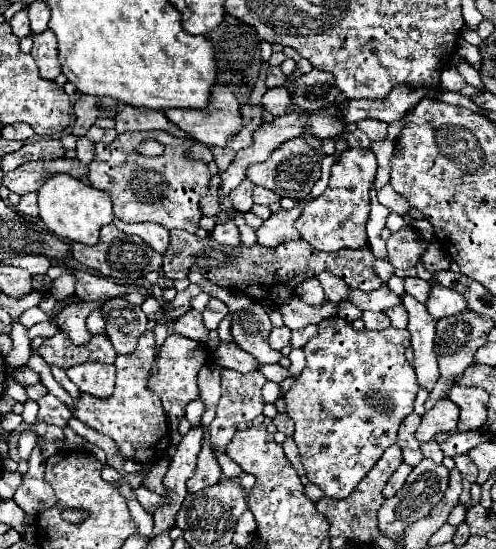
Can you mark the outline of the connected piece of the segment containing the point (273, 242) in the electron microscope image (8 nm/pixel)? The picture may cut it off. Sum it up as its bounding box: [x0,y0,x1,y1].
[256,205,302,247]

